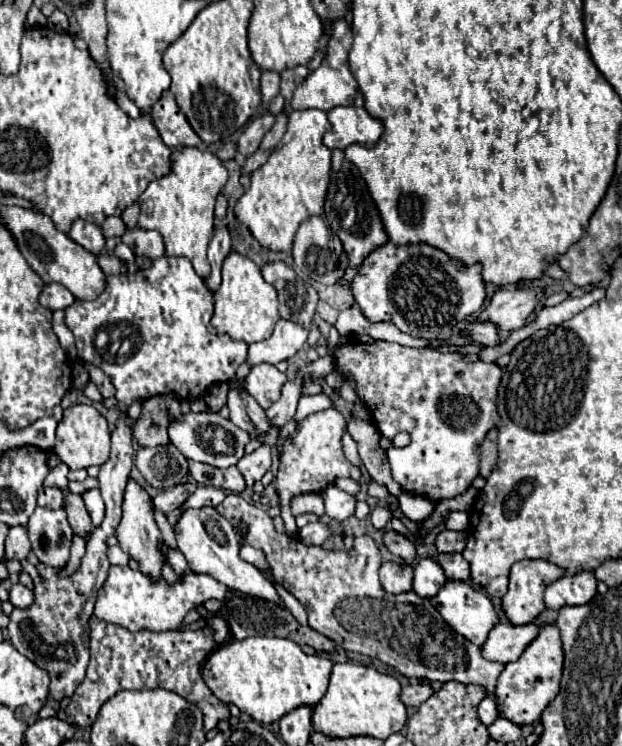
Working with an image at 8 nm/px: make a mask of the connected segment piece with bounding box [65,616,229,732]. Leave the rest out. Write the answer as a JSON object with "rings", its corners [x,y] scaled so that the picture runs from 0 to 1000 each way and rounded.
{"rings":[[[146,826],[146,885],[140,893],[140,906],[127,917],[117,930],[117,941],[108,946],[108,968],[143,976],[150,973],[162,946],[178,938],[195,925],[246,925],[265,922],[281,925],[288,933],[314,941],[326,952],[330,979],[342,979],[349,968],[368,965],[368,949],[362,941],[346,936],[323,906],[323,893],[333,879],[349,869],[342,858],[342,845],[268,845],[268,847],[246,847],[246,845],[223,845],[211,847],[191,836],[166,834]]]}

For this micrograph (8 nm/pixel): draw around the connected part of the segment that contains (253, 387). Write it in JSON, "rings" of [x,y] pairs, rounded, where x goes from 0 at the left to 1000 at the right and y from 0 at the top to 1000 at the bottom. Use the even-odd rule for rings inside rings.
{"rings":[[[413,488],[394,507],[397,525],[413,536],[413,542],[429,550],[442,536],[449,536],[452,520],[461,512],[458,499],[449,499],[436,488]]]}

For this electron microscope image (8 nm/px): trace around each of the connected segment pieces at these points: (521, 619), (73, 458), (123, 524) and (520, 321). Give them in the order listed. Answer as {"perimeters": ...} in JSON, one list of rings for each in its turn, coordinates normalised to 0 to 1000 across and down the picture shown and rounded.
{"perimeters":[[[[841,751],[841,753],[825,756],[818,794],[809,799],[809,818],[815,823],[815,831],[822,836],[847,836],[847,834],[860,831],[876,818],[873,794],[879,788],[879,783],[886,783],[889,777],[895,777],[902,772],[908,772],[908,764],[902,764],[899,759],[876,753],[876,751]]],[[[121,542],[101,552],[101,563],[92,571],[92,595],[85,606],[111,625],[111,630],[162,625],[175,614],[178,579],[172,563],[143,542]]],[[[217,654],[217,657],[223,657],[223,662],[211,662],[211,668],[217,668],[217,676],[198,676],[198,694],[185,710],[185,718],[198,740],[204,740],[207,748],[223,753],[223,767],[240,772],[246,780],[252,780],[259,775],[259,761],[265,753],[262,740],[259,740],[262,721],[246,697],[246,684],[240,678],[240,662],[230,654]]],[[[863,383],[799,389],[789,408],[773,421],[767,421],[767,429],[786,429],[815,445],[831,442],[847,434],[850,421],[863,416],[873,397],[876,389]]]]}

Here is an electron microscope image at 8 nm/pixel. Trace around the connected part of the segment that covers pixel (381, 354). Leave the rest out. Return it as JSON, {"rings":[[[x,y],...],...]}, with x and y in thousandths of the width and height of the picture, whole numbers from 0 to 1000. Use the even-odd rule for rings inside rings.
{"rings":[[[561,456],[539,466],[535,480],[542,499],[571,512],[574,531],[580,539],[587,539],[587,547],[603,563],[613,584],[625,590],[632,590],[632,584],[641,579],[654,579],[661,584],[658,598],[622,603],[629,635],[648,657],[686,662],[703,673],[712,668],[732,668],[757,651],[757,646],[770,635],[770,595],[777,592],[780,582],[802,566],[796,536],[809,501],[805,493],[799,493],[796,488],[780,488],[773,483],[754,485],[748,483],[744,472],[706,472],[693,466],[667,469],[616,456],[593,461]]]}

